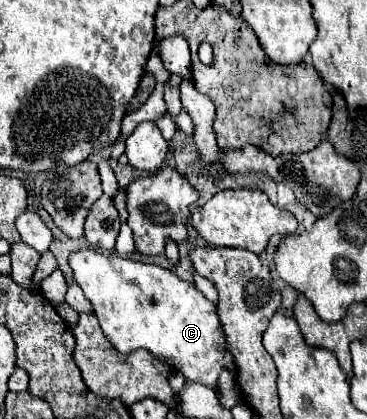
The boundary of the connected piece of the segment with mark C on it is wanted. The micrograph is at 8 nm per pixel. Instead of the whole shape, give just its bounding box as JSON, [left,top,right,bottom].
[69,248,235,384]

